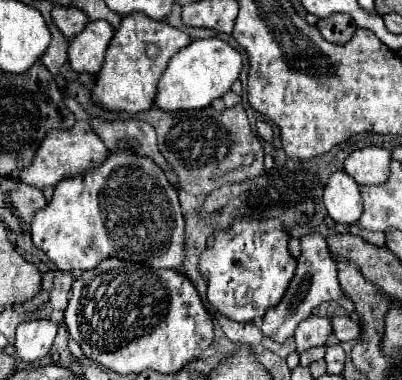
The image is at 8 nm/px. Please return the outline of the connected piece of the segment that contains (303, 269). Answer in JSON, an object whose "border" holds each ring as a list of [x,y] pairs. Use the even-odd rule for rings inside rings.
{"border":[[[311,230],[309,234],[301,236],[301,256],[297,258],[297,270],[295,276],[283,296],[283,300],[271,308],[261,324],[261,330],[265,336],[273,338],[275,342],[285,342],[297,328],[297,324],[305,318],[311,316],[313,308],[319,306],[321,302],[327,300],[337,300],[347,312],[351,312],[351,302],[341,300],[341,286],[339,286],[339,278],[337,278],[337,264],[329,258],[329,250],[325,244],[325,236],[317,230]]]}

